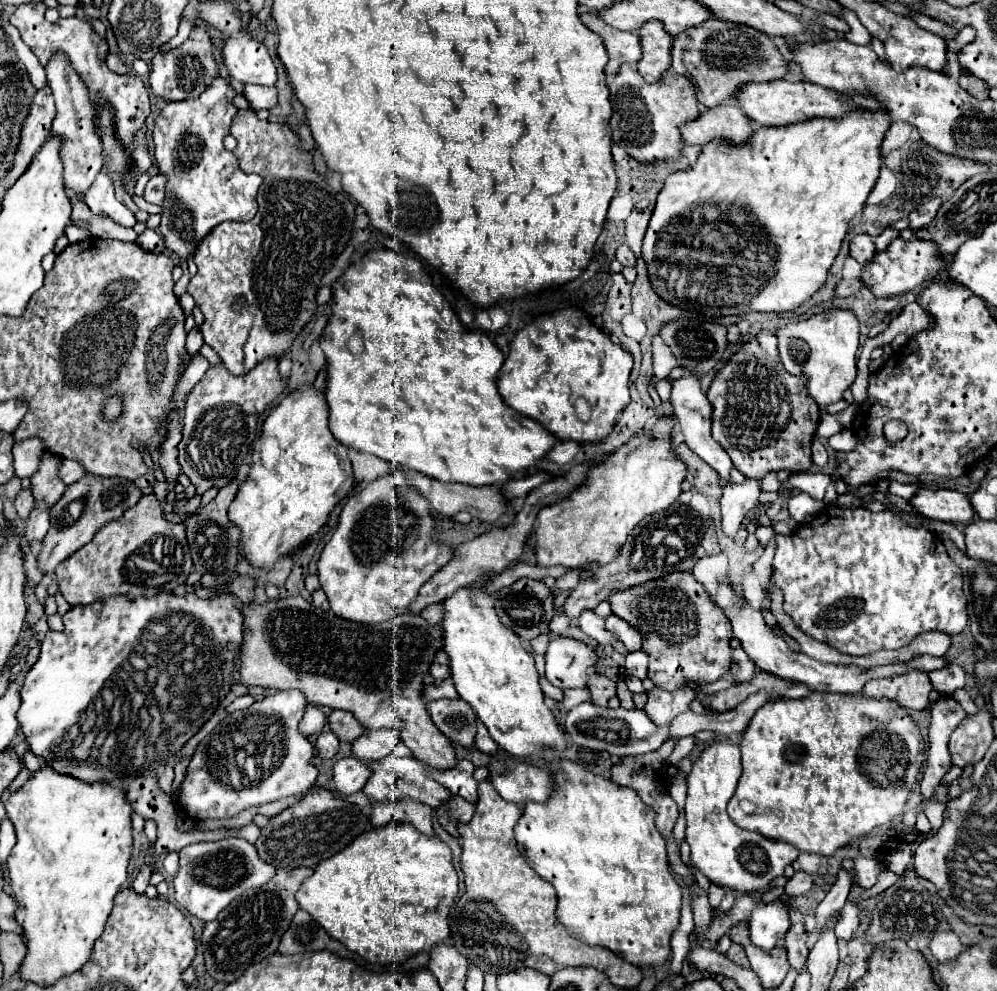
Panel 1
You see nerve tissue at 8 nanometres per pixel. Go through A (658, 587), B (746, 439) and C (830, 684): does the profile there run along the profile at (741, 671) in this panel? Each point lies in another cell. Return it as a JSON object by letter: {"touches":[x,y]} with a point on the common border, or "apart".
{"A":{"touches":[730,660]},"B":"apart","C":{"touches":[749,658]}}

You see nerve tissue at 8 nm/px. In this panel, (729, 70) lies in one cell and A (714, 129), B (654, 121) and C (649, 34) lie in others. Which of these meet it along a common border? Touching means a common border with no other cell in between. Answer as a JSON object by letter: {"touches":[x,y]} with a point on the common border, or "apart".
{"A":{"touches":[718,104]},"B":{"touches":[690,81]},"C":{"touches":[670,52]}}

